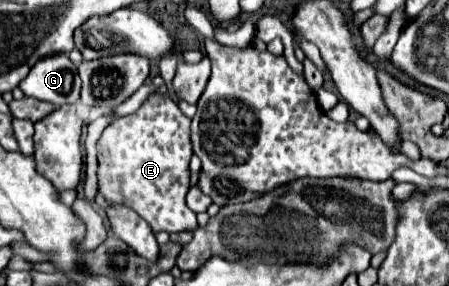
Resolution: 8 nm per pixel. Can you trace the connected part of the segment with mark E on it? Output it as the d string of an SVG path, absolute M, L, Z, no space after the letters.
M153 93L135 113L113 121L97 141L97 161L99 161L99 187L107 201L121 203L137 211L153 229L153 233L181 233L195 231L197 217L185 205L185 195L191 187L189 181L189 159L193 155L191 139L189 139L191 119L181 113L181 109L171 101L171 97L163 97L161 93Z

